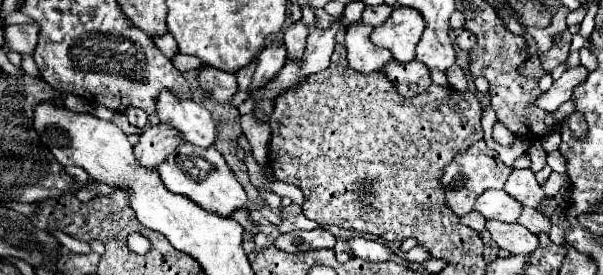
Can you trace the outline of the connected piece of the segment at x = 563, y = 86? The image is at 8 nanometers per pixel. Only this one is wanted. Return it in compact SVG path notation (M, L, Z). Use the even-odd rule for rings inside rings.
M583 66L565 70L563 76L561 76L557 82L553 82L553 86L551 86L547 92L543 92L541 98L535 100L535 104L537 104L541 110L545 110L545 112L555 112L563 102L567 102L567 100L571 98L573 88L583 82L583 78L587 76L585 70L587 70L587 68L583 68Z

